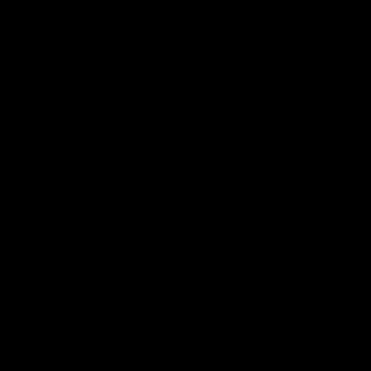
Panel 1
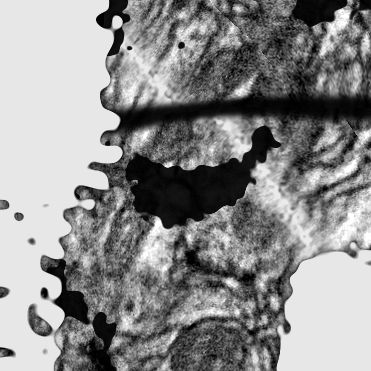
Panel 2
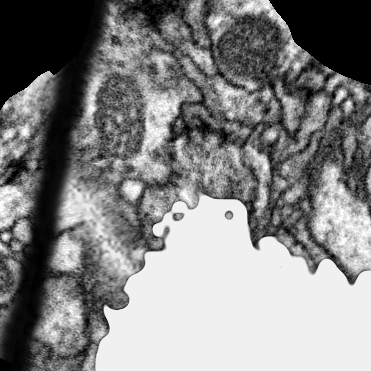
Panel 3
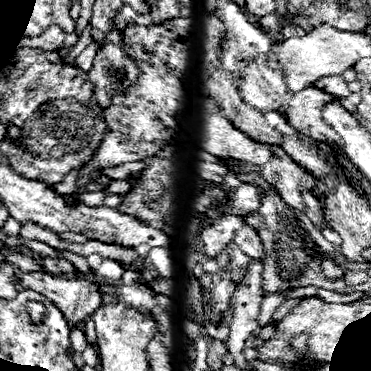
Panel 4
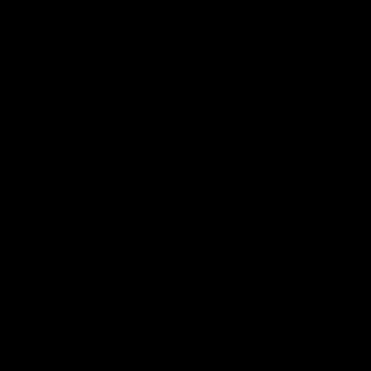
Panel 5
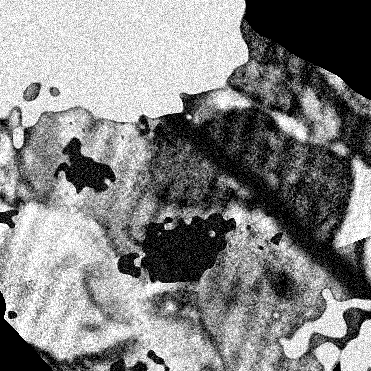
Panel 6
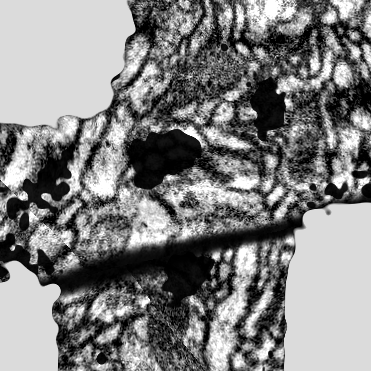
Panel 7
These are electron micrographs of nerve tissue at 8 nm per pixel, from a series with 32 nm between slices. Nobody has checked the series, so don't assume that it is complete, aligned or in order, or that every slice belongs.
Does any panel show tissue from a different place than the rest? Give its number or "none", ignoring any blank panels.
6

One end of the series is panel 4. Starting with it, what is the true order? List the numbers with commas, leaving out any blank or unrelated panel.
4, 7, 2, 3

